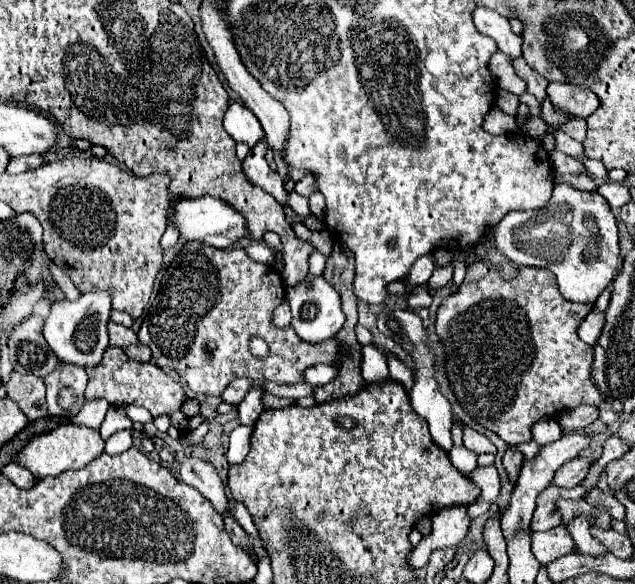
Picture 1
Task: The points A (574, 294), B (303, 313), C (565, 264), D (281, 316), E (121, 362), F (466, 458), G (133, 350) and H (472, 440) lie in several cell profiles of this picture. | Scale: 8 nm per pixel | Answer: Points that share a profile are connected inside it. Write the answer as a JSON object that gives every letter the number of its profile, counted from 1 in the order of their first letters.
{"A":1,"B":2,"C":1,"D":3,"E":4,"F":5,"G":6,"H":7}

